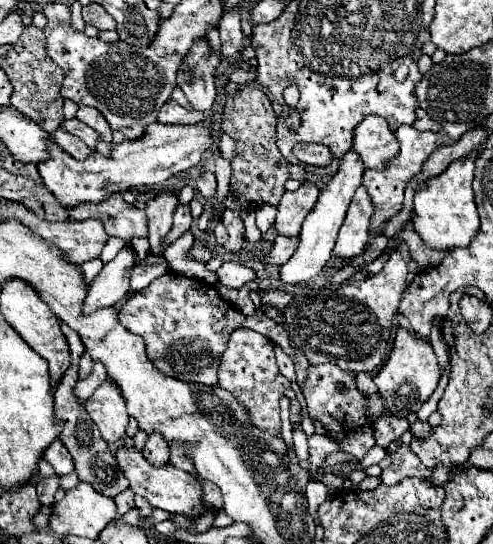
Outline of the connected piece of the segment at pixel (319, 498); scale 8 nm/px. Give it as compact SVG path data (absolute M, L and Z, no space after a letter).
M310 481L308 485L306 485L306 499L308 499L308 513L310 515L314 515L316 513L316 507L322 503L322 501L326 501L326 499L330 499L330 497L334 497L334 491L330 491L324 483L320 483L320 481Z

